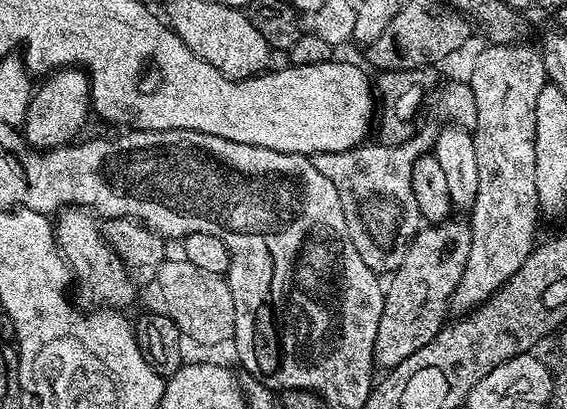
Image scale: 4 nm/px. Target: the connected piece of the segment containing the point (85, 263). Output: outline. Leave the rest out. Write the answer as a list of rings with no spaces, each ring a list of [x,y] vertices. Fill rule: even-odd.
[[[80,207],[64,208],[56,216],[55,234],[58,248],[71,268],[75,287],[77,283],[77,291],[83,302],[100,305],[105,309],[125,309],[136,297],[138,288],[129,275],[129,270],[111,249],[108,241],[101,236],[101,223],[88,210]]]

